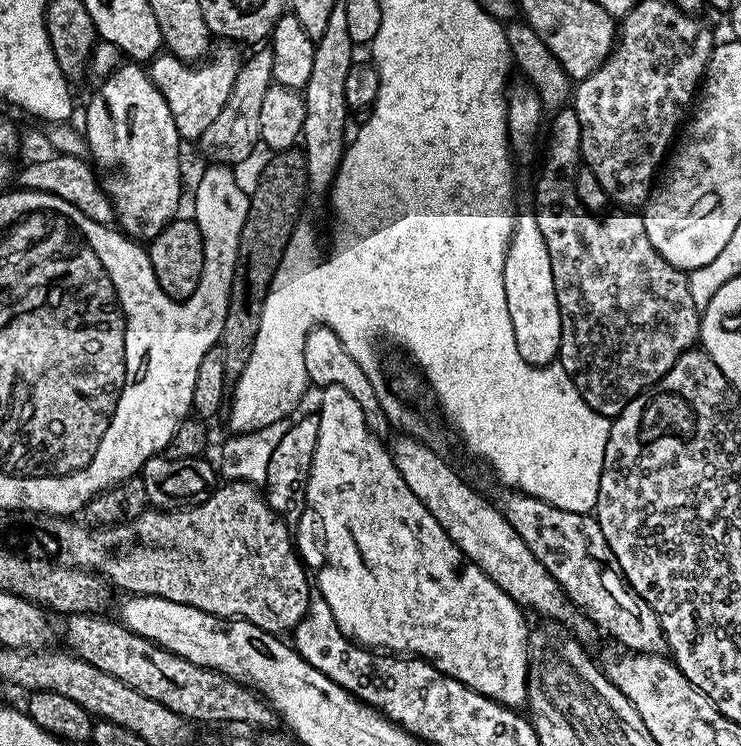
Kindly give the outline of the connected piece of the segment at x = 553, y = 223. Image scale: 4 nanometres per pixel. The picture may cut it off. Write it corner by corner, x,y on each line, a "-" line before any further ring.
564,110
557,111
556,116
552,120
552,129
548,132
548,149
544,152
544,164
548,169
541,174
536,180
536,205
534,205
534,211
538,218
538,230
542,230
542,238
546,238
546,250
550,250
550,270
554,270
554,290
556,291
556,297
558,298
558,310
560,311
560,317
562,318
562,338
560,339
560,354
558,357
558,363
566,370
566,374
574,382
574,386
582,394
582,398
588,404
589,409
595,412
599,416
605,418
615,418
621,411
627,406
629,402
635,399
636,396
643,392
647,392
652,385
658,383
660,379
674,366
676,360
688,349
695,349
700,339
700,317
702,312
695,308
694,299
691,298
690,286
688,285
688,276
681,272
680,269
670,266
670,262
666,262
666,258
662,258
662,254
658,254
658,250
654,250
654,246
650,246
650,238
646,238
646,226
644,225
643,215
637,214
632,210
616,210
613,216
605,215
603,218
597,218
593,213
589,212
588,209
580,205
580,200
576,197
576,189
570,176
567,176
563,172
563,168
568,164
568,120
570,124
570,116
564,113

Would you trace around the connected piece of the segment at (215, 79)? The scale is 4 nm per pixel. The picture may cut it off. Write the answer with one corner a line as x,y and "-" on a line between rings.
224,42
219,46
220,49
217,47
211,53
212,64
205,63
203,66
193,66
171,54
161,54
150,61
152,81
162,98
166,98
170,114
174,114
174,126
178,126
181,141
199,141
200,135
208,129
210,122
218,118
222,106
226,106
230,90
234,90
234,78
238,78
238,70
244,65
245,57
240,56
241,49
235,43

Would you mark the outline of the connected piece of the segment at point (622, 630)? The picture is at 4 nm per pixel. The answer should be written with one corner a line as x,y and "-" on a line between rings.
508,488
504,492
498,499
500,512
577,609
599,631
602,629
618,640
629,653
663,653
666,648
663,627
654,610
629,587
622,576
617,556
606,542
596,518
591,513
550,506
515,489

